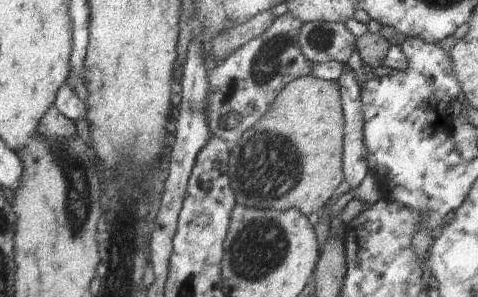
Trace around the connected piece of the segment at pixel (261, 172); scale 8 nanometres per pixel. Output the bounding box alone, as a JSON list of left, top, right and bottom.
[228,76,345,216]

